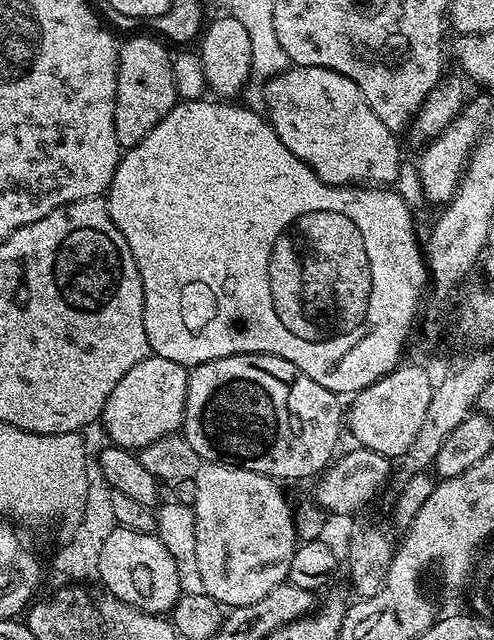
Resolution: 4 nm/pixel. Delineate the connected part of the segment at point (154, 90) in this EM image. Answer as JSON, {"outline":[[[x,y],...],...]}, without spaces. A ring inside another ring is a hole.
{"outline":[[[140,34],[129,42],[121,41],[118,46],[120,59],[118,60],[118,88],[114,100],[114,132],[118,136],[118,144],[121,148],[139,144],[176,107],[178,101],[172,75],[173,55],[168,54],[169,47],[159,37],[151,37],[147,38],[146,35]]]}

